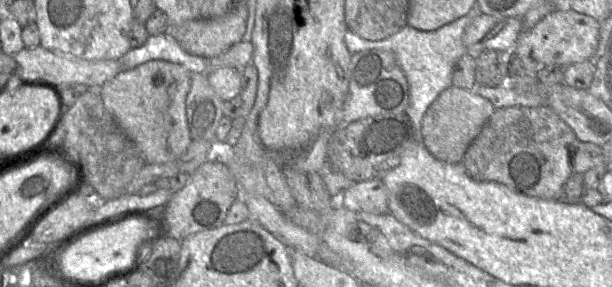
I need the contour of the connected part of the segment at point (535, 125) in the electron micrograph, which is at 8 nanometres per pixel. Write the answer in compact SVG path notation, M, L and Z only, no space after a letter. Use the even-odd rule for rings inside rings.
M547 105L538 107L504 107L496 109L491 117L487 120L487 122L483 125L478 135L468 146L461 161L461 164L466 169L468 175L475 180L497 182L505 185L512 191L523 196L555 200L559 199L559 195L564 183L568 180L572 173L574 173L571 166L571 157L574 147L577 145L578 142L580 141L577 139L574 131Z

